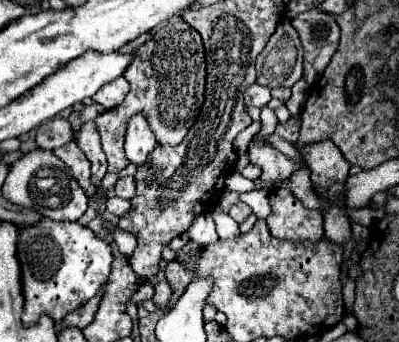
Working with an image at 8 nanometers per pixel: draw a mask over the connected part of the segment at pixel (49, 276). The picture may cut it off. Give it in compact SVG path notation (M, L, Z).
M42 218L32 226L18 224L18 232L16 258L22 270L24 326L34 326L42 314L48 314L54 322L60 322L66 314L78 310L90 298L94 298L96 292L106 284L114 254L110 254L110 244L100 240L90 228L78 222L54 222Z

